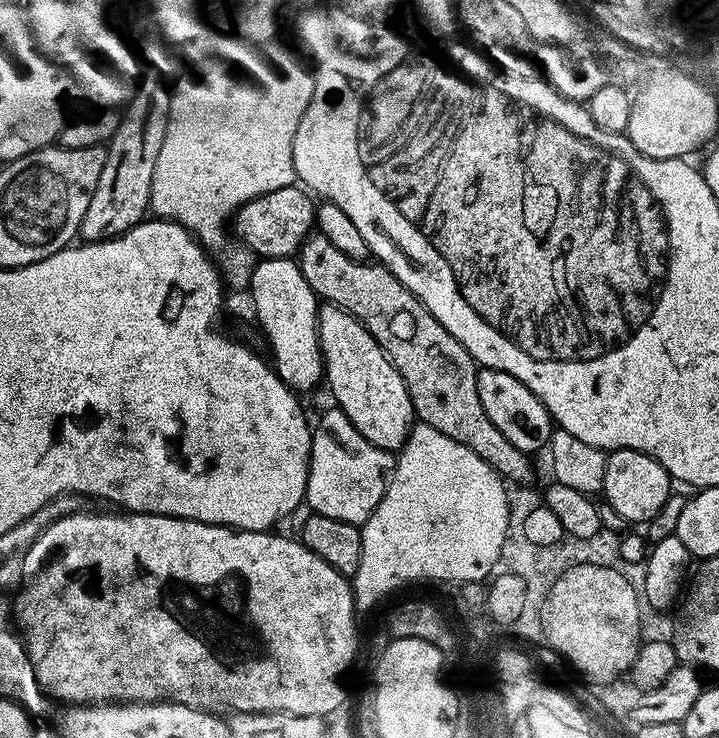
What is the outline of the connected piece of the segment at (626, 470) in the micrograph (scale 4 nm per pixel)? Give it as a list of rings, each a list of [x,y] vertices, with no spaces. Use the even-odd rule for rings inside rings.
[[[613,452],[607,457],[605,462],[605,480],[602,491],[603,503],[609,509],[613,508],[624,520],[629,520],[632,524],[653,524],[659,521],[660,515],[666,510],[666,502],[670,502],[670,494],[674,487],[672,475],[658,462],[654,462],[650,457],[643,456],[637,452]]]

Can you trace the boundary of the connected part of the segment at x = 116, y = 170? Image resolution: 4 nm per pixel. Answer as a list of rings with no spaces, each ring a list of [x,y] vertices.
[[[163,74],[148,84],[148,92],[144,92],[144,100],[140,100],[136,108],[128,108],[123,113],[120,128],[110,141],[106,190],[94,194],[90,206],[86,206],[86,214],[78,218],[78,226],[70,241],[73,249],[85,252],[108,247],[145,227],[152,193],[154,162],[158,162],[158,150],[162,150],[169,118],[170,82],[168,75]]]

